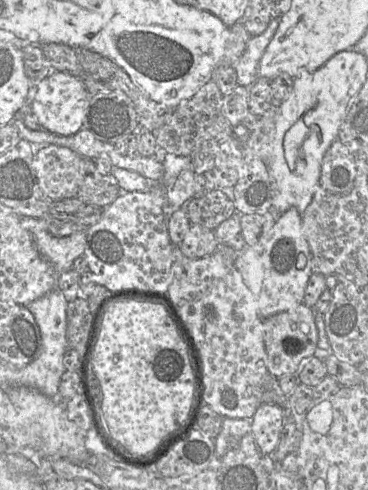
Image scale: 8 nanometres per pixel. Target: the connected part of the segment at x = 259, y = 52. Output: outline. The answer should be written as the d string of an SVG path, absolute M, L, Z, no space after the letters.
M272 18L264 32L250 37L245 51L234 65L238 85L250 87L259 78L260 59L276 33L278 26L279 19Z

